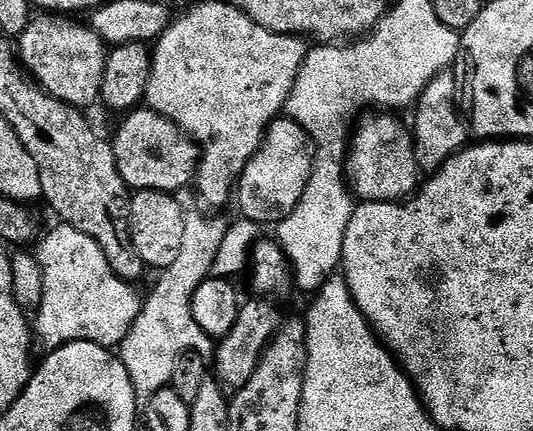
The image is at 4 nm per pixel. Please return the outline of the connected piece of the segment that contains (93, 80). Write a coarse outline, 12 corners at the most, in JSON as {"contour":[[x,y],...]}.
{"contour":[[68,16],[33,17],[18,58],[37,86],[97,105],[106,44]]}

